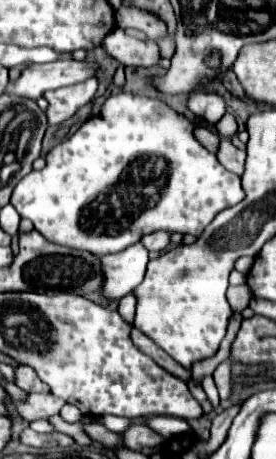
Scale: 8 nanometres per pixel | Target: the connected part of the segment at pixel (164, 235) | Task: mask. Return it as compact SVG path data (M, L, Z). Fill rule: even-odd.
M153 232L147 234L147 238L141 238L141 242L147 246L147 250L165 250L171 244L171 234L169 232Z

